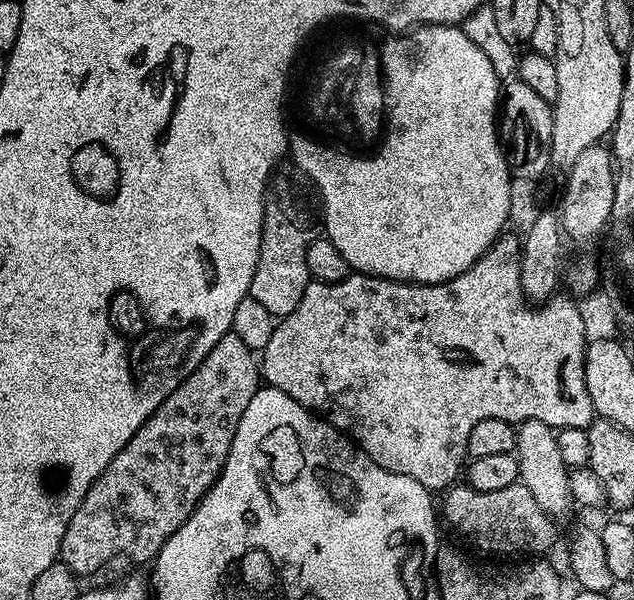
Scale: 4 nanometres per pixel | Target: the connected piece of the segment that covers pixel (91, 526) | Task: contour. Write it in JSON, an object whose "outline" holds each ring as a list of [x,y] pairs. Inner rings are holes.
{"outline":[[[234,333],[222,336],[222,340],[218,340],[218,344],[214,344],[214,348],[210,348],[210,352],[197,361],[195,370],[177,384],[166,400],[162,400],[160,407],[146,419],[142,428],[134,432],[134,436],[122,448],[122,452],[110,460],[98,480],[94,480],[82,504],[78,504],[78,512],[74,512],[66,528],[66,536],[62,536],[59,561],[65,562],[77,576],[102,569],[115,554],[125,554],[136,562],[151,563],[162,544],[166,544],[169,536],[194,512],[205,492],[216,483],[216,477],[220,475],[230,452],[238,420],[242,420],[242,412],[246,412],[250,396],[254,396],[261,385],[262,375],[254,351]]]}

